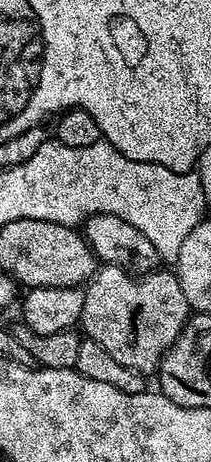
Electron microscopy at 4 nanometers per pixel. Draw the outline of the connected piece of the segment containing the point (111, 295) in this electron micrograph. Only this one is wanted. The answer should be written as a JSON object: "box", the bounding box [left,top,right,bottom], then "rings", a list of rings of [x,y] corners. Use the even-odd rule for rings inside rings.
{"box":[81,264,192,375],"rings":[[[103,264],[84,289],[84,311],[81,328],[86,328],[85,336],[91,341],[100,343],[116,363],[132,367],[137,373],[150,375],[162,364],[162,357],[173,347],[176,339],[186,329],[186,322],[192,316],[192,308],[184,297],[180,279],[174,271],[162,273],[155,271],[135,275],[115,265]]]}

